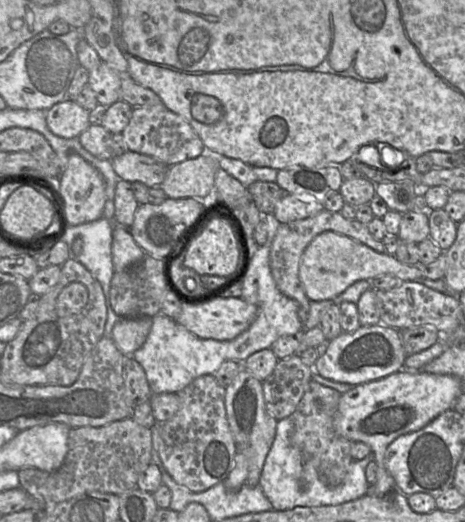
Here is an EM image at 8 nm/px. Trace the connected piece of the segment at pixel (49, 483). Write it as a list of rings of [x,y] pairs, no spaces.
[[[132,417],[100,427],[71,428],[67,455],[60,468],[52,472],[36,468],[21,469],[18,471],[20,487],[30,497],[43,497],[48,506],[85,492],[121,495],[137,487],[140,473],[152,463],[151,449],[151,429],[139,425]]]

